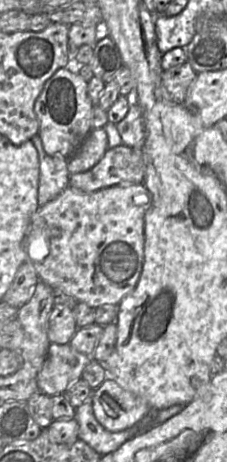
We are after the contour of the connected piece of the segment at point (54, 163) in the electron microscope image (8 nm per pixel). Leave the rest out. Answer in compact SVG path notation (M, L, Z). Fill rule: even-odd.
M39 134L31 138L39 158L39 208L55 199L69 186L70 173L68 171L68 158L63 156L50 156L43 148Z

